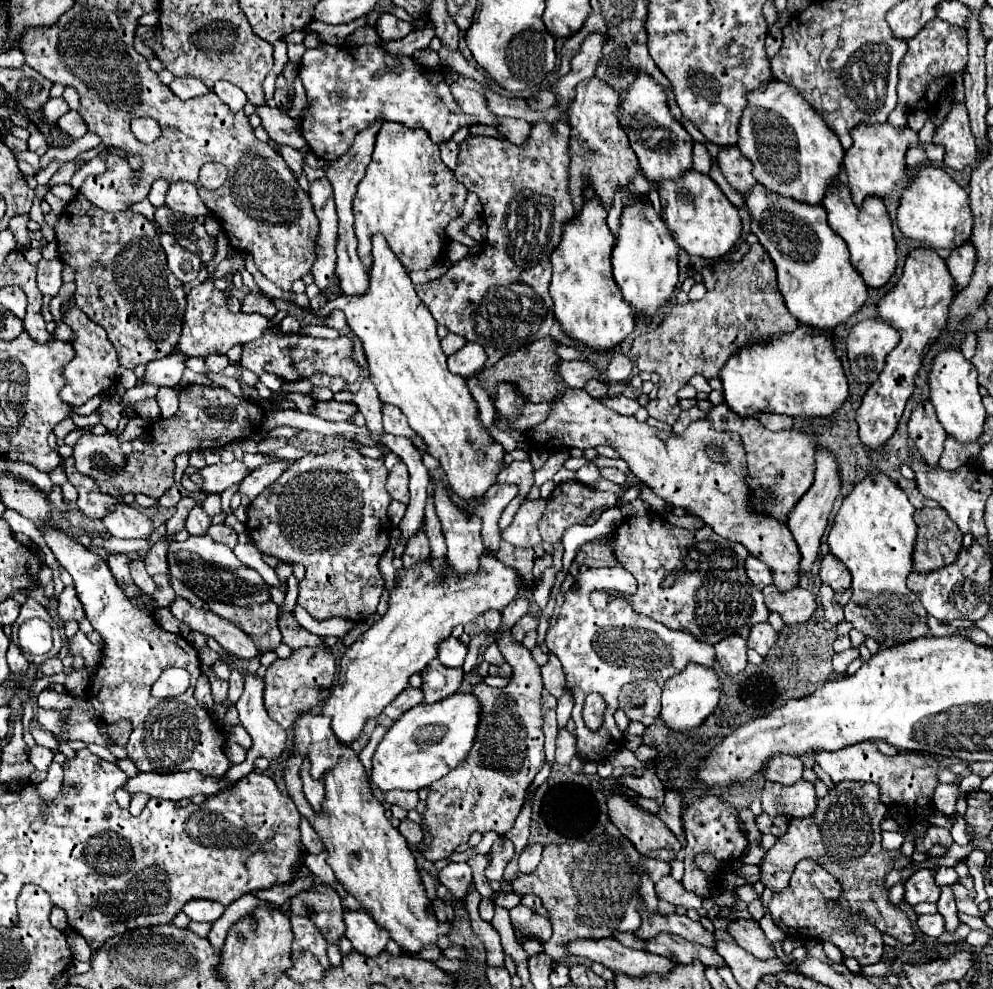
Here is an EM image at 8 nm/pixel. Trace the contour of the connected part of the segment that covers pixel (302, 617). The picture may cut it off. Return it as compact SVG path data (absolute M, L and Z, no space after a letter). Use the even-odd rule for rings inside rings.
M300 604L294 606L294 618L298 620L300 626L304 626L308 632L312 634L320 634L320 636L338 636L344 638L348 632L352 632L354 624L350 624L344 618L330 618L330 620L316 620L312 618L308 612L304 612L304 608Z

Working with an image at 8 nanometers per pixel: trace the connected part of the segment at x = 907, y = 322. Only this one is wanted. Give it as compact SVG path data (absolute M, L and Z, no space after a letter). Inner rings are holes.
M918 248L910 252L900 282L878 302L878 316L898 330L902 342L886 356L886 366L880 372L876 384L864 394L862 406L856 412L860 426L860 440L866 450L882 448L898 428L898 420L904 412L906 400L914 390L914 378L920 370L924 348L930 346L942 332L948 320L948 306L954 298L954 280L946 262L934 252Z

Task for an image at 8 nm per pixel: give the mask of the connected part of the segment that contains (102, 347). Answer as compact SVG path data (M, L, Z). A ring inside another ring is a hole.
M62 308L64 312L64 322L74 330L74 348L76 348L76 358L64 368L66 376L66 386L60 392L64 396L64 402L70 406L82 406L86 400L94 398L96 394L104 394L114 382L116 382L116 368L118 368L118 356L114 346L110 344L106 330L94 324L80 308Z

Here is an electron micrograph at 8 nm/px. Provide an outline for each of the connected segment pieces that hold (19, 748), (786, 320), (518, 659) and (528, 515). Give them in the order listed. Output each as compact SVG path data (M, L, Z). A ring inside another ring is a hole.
M18 716L18 718L14 720L12 738L10 738L10 742L2 748L2 762L16 764L22 763L27 759L26 744L24 744L24 740L22 740L22 716Z
M758 242L750 246L750 252L740 262L710 262L702 270L702 276L706 296L698 302L674 306L664 322L656 330L636 338L630 350L638 370L660 374L658 400L652 400L646 410L648 416L670 426L680 414L676 392L690 376L702 374L708 376L708 380L720 378L722 366L738 350L798 328L798 320L790 316L780 296L774 262Z
M510 632L498 640L500 652L514 668L514 678L504 688L476 684L472 696L480 702L480 724L476 740L468 756L444 780L430 784L428 810L422 816L426 828L434 836L430 848L420 844L420 850L430 862L448 858L462 842L468 842L472 832L494 830L500 836L514 826L524 804L524 794L544 766L544 716L542 716L542 674L540 666L530 656L530 650L512 642Z
M542 498L538 502L524 500L520 510L516 512L512 524L508 526L508 530L502 532L502 538L520 548L534 548L536 544L542 544L540 532L538 532L538 522L542 518L542 510L544 510Z

